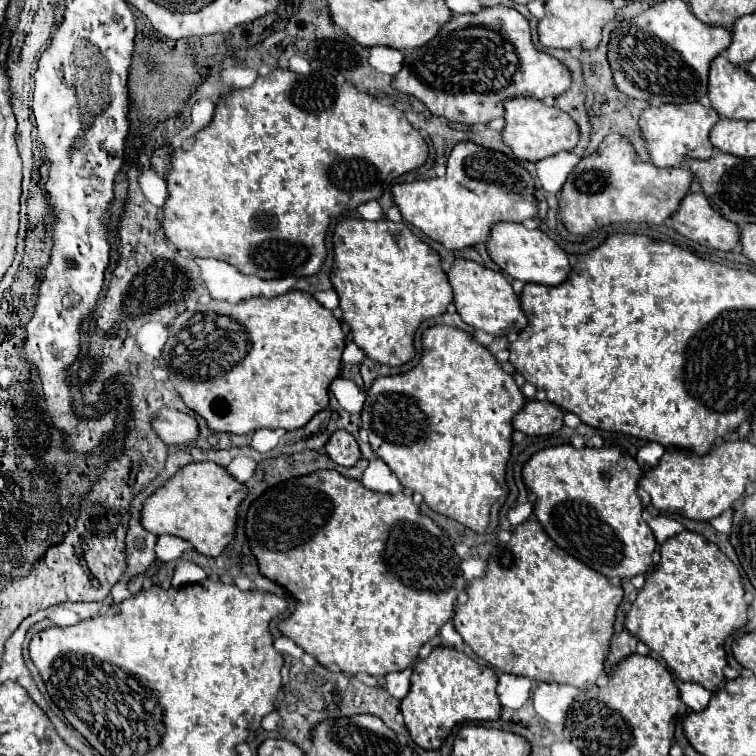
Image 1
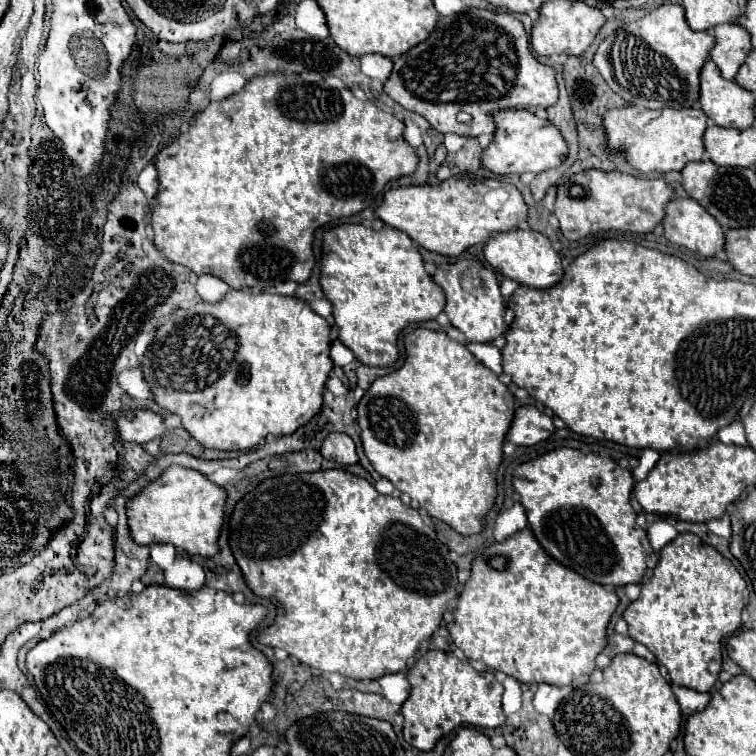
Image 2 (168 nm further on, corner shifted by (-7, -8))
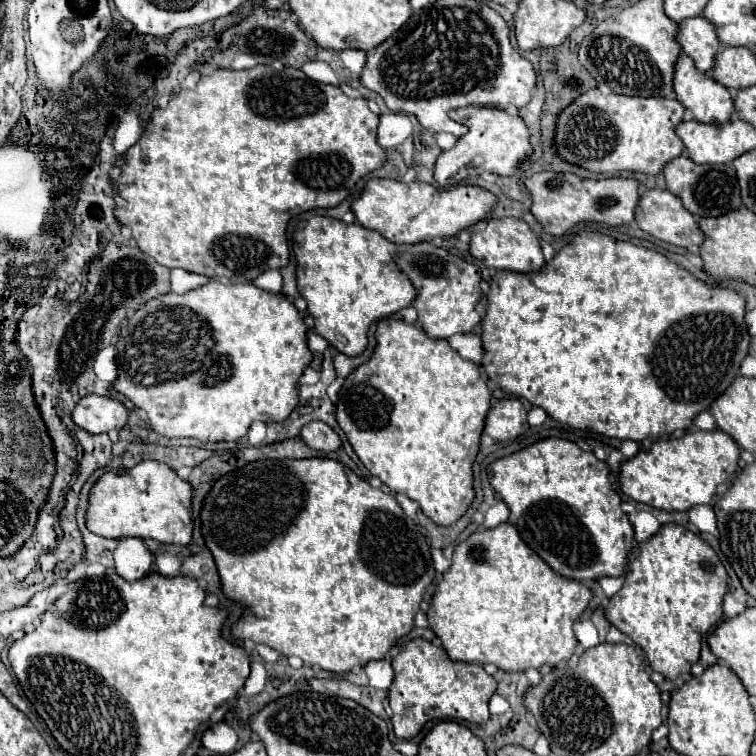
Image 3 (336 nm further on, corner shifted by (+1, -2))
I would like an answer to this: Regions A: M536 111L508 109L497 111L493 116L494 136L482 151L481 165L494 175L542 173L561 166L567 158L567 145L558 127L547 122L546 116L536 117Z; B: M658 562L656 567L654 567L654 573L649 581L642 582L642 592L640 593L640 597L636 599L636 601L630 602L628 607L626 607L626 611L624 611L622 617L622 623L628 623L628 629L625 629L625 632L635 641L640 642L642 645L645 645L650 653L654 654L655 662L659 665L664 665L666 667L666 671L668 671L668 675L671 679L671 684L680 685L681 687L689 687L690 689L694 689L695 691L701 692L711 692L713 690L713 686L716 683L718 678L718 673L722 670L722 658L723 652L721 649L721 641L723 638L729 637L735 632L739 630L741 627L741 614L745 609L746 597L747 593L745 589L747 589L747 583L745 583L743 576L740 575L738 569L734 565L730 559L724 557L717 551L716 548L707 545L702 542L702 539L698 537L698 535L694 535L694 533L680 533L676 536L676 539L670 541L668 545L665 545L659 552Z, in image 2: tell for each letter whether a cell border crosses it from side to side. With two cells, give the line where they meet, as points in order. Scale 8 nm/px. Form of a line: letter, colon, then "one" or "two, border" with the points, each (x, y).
A: one
B: one

